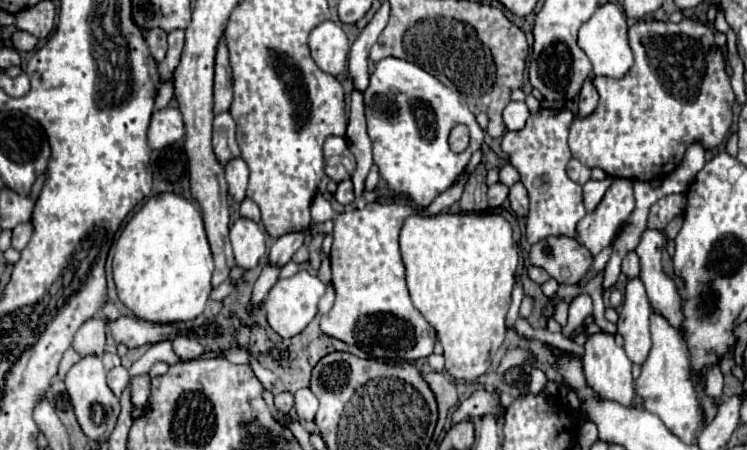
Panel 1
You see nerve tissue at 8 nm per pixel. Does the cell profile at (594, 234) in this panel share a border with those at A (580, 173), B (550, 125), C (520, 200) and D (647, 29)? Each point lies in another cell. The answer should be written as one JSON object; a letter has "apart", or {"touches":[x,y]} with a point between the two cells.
{"A":"apart","B":{"touches":[577,223]},"C":"apart","D":{"touches":[623,177]}}

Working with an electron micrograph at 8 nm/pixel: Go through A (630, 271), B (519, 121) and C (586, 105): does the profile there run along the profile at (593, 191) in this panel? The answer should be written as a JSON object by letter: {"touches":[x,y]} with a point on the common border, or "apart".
{"A":"apart","B":"apart","C":"apart"}

